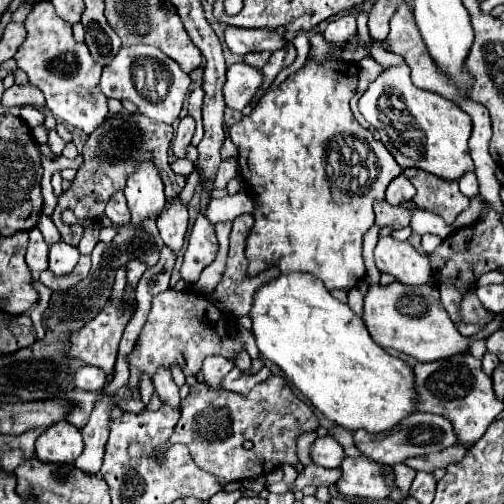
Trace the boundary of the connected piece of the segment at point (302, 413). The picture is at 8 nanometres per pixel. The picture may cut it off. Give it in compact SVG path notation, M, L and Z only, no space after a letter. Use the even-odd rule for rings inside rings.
M268 376L264 382L254 386L248 396L240 396L240 394L234 394L228 390L210 390L206 384L196 384L194 388L190 388L188 398L182 400L180 410L182 410L182 416L180 416L170 440L164 446L154 448L153 457L160 460L170 444L178 444L178 442L186 444L196 466L214 474L218 478L220 486L226 486L228 482L234 482L234 480L264 476L280 464L292 464L294 466L298 462L296 436L302 432L310 432L310 430L318 428L318 418L312 412L312 408L306 402L302 402L292 392L292 388L284 382L284 378L280 378L280 376ZM246 440L250 440L254 446L246 448L244 446Z

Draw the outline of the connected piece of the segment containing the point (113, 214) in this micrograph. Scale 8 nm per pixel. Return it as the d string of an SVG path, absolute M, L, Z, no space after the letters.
M118 190L110 202L106 204L106 216L114 222L114 224L122 224L126 222L126 218L130 216L128 206L126 206L126 198L124 198L124 190Z

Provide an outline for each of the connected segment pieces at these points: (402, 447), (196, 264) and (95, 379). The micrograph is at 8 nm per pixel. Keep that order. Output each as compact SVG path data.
M412 412L402 422L398 422L394 428L390 428L386 432L370 434L366 430L356 430L354 432L354 444L370 460L394 466L394 464L400 464L412 456L424 456L424 454L440 452L446 446L456 444L456 436L454 436L450 422L444 416L430 414L430 412Z
M198 214L196 224L192 228L190 240L188 240L188 248L184 254L184 264L182 264L182 278L190 284L194 284L200 276L200 272L214 262L218 252L218 238L214 232L214 226L206 220L206 216Z
M80 366L72 374L72 380L74 380L76 388L90 390L90 392L98 392L106 384L106 376L102 376L102 372L94 366Z

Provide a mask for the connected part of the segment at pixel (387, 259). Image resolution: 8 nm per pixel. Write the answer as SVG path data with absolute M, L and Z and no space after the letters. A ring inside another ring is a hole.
M382 236L374 248L374 260L380 272L392 274L402 284L426 284L432 268L408 240L400 242L392 236Z

